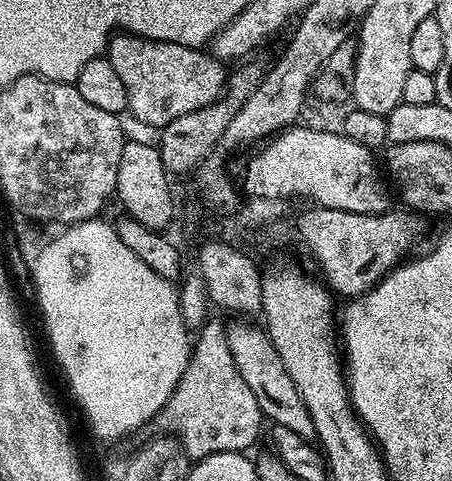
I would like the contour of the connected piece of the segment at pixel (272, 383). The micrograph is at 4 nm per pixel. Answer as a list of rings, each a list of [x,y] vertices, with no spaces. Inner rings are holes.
[[[252,321],[232,322],[236,323],[229,322],[226,327],[230,354],[234,356],[234,365],[238,365],[238,373],[242,373],[246,386],[254,393],[265,420],[277,427],[290,429],[290,433],[298,433],[298,437],[315,440],[316,430],[310,409],[306,409],[298,393],[298,385],[290,381],[290,373],[286,373],[286,365],[282,365],[282,357],[278,357],[278,349],[274,349],[267,330],[263,326],[255,327]]]

